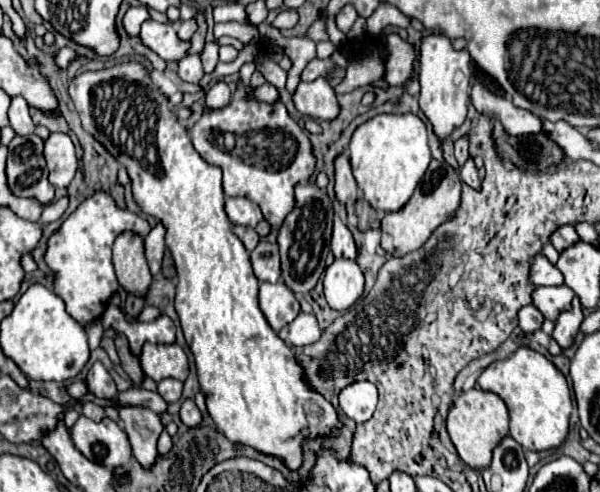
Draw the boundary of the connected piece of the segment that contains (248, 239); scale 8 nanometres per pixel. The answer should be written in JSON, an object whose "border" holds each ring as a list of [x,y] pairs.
{"border":[[[233,225],[233,233],[241,239],[241,243],[245,245],[245,249],[251,253],[255,247],[257,247],[257,243],[259,243],[259,235],[255,233],[255,229],[251,229],[251,227],[241,227],[241,225]]]}

